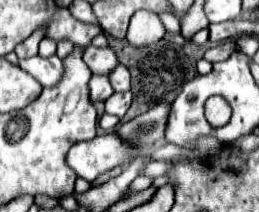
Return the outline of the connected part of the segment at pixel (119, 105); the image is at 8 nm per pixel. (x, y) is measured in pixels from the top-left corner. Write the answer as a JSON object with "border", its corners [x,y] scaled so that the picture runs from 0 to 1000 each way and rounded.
{"border":[[[506,429],[490,439],[436,439],[413,476],[405,476],[405,524],[429,533],[429,542],[452,542],[452,552],[475,552],[506,495]]]}

